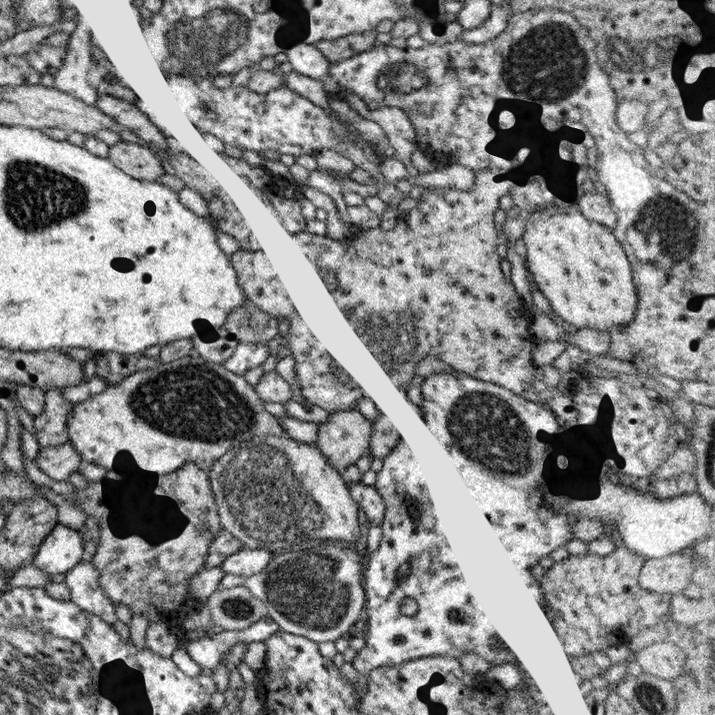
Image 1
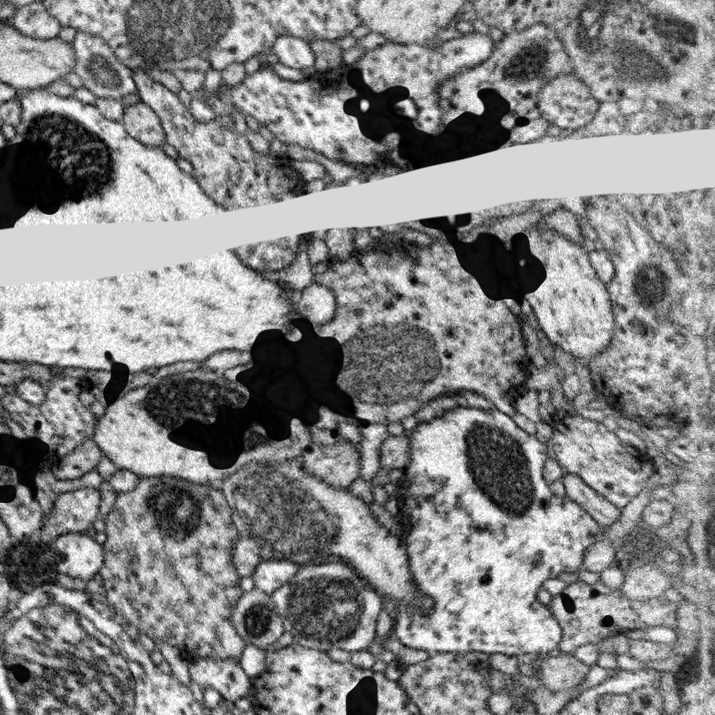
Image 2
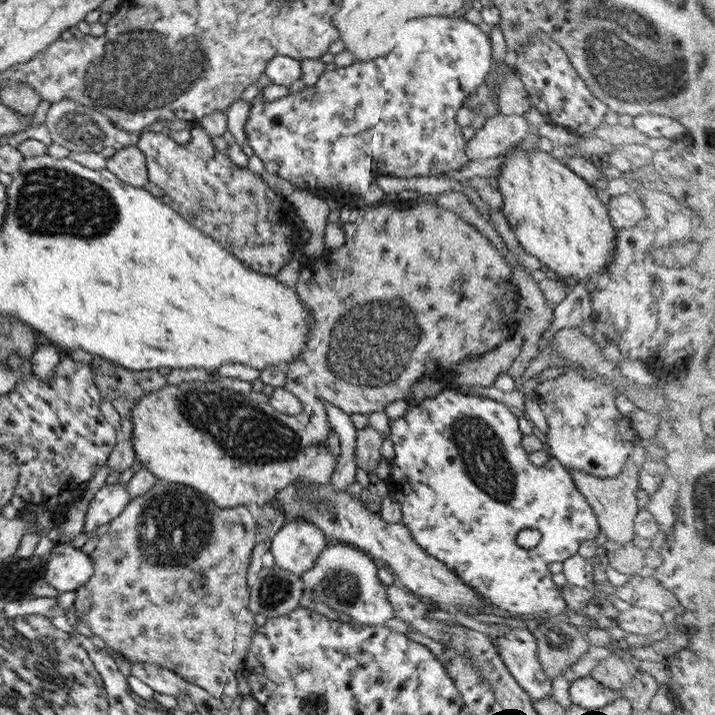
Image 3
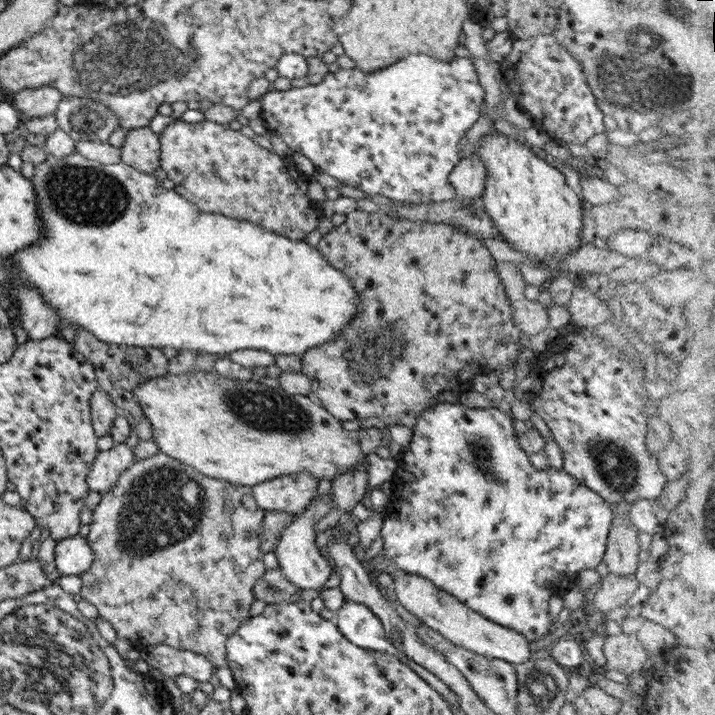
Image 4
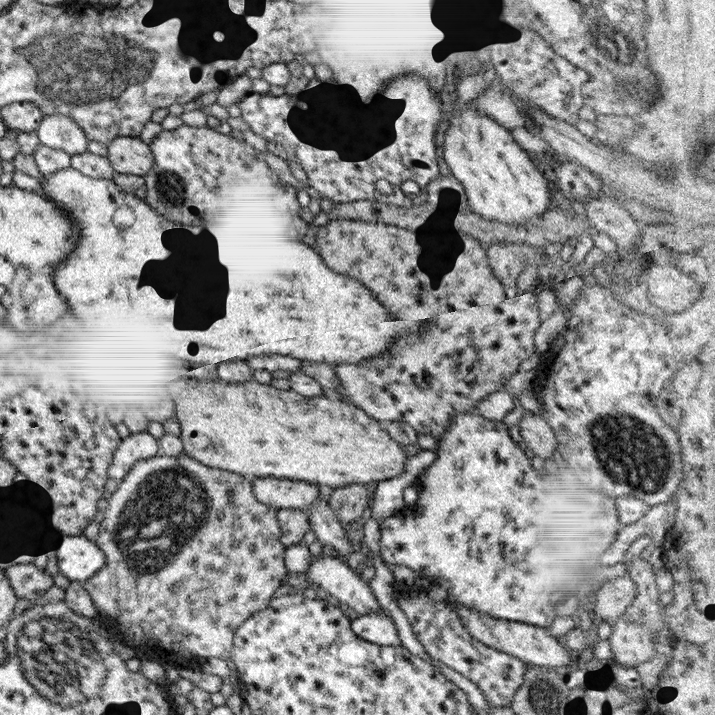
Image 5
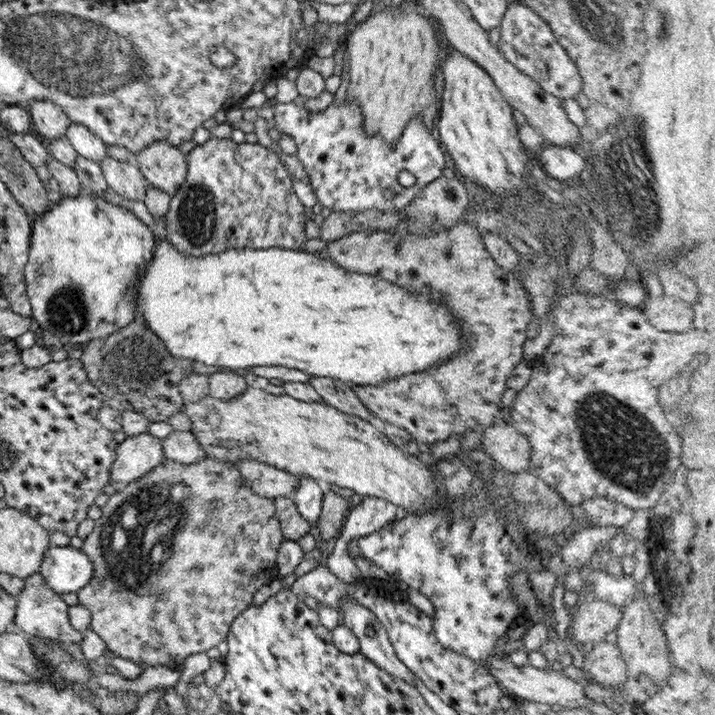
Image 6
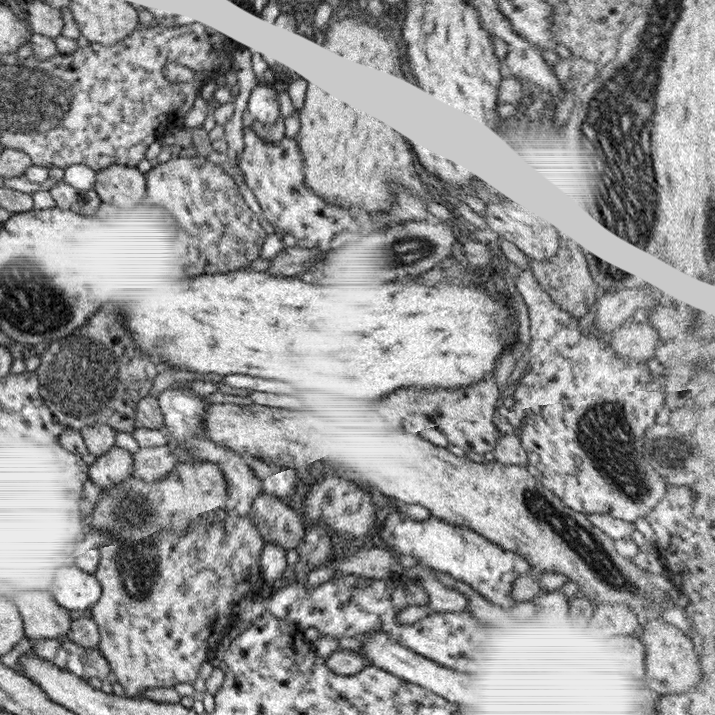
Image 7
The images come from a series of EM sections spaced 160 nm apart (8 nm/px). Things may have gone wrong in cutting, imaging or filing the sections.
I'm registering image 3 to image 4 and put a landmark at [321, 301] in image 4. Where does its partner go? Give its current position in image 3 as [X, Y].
[307, 330]

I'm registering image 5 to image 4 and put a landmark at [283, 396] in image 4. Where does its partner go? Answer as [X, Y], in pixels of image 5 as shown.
[296, 392]

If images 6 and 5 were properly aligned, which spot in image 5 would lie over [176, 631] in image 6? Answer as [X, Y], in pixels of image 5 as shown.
[179, 634]

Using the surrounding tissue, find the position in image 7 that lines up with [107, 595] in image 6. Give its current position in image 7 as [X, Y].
[116, 607]

